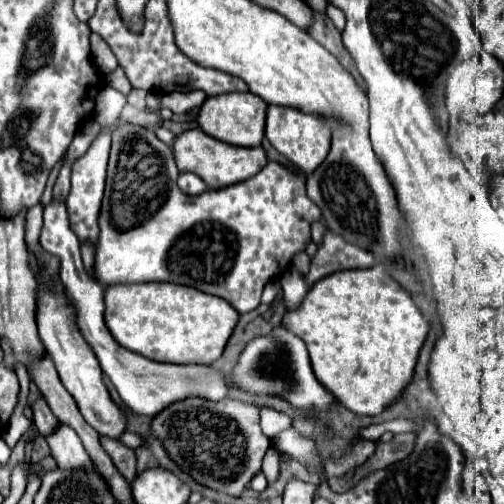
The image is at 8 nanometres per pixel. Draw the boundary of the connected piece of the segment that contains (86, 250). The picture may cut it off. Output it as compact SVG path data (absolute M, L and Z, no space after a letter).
M90 241L82 243L82 259L84 259L84 267L86 271L92 275L92 263L94 263L94 245L90 245Z

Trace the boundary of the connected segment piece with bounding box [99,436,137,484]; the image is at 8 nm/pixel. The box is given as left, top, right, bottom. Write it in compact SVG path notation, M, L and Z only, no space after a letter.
M101 436L99 440L106 453L110 455L116 468L124 475L128 483L131 484L137 477L137 460L134 450L122 445L118 440L105 436Z

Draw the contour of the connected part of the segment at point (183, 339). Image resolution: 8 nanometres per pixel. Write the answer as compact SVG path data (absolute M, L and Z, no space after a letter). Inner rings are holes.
M174 283L112 285L104 291L104 303L104 321L112 337L122 347L160 363L210 365L222 355L238 321L238 311L228 301Z

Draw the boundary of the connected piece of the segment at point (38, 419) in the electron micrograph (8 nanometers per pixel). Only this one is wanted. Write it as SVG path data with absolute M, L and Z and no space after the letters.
M36 401L34 407L32 407L32 411L34 411L32 421L34 421L34 425L36 425L36 429L40 431L42 437L52 435L60 427L58 417L50 411L50 407L48 407L46 401Z

